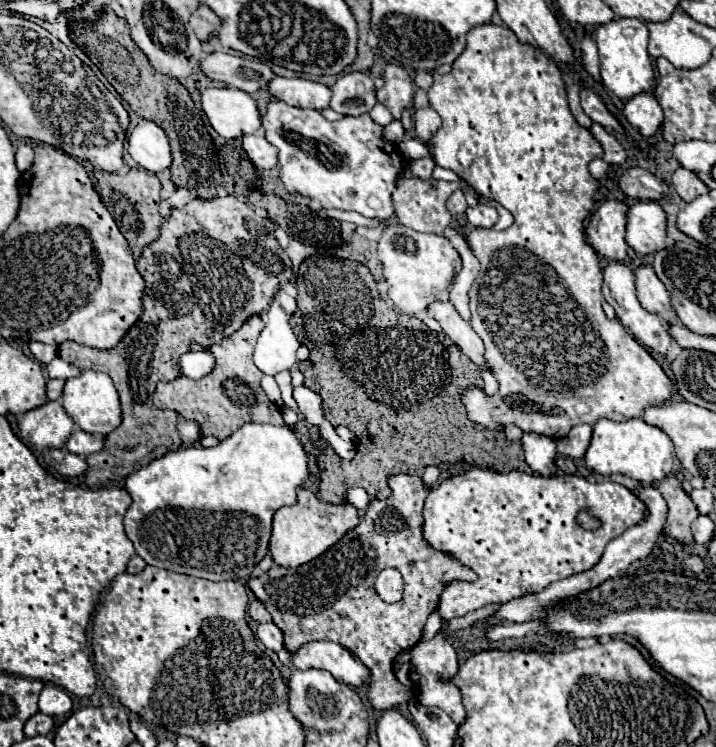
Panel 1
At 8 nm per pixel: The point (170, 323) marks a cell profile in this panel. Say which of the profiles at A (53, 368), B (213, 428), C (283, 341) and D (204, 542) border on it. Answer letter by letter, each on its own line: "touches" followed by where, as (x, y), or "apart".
A: touches (70, 363)
B: touches (235, 331)
C: touches (268, 307)
D: touches (152, 459)

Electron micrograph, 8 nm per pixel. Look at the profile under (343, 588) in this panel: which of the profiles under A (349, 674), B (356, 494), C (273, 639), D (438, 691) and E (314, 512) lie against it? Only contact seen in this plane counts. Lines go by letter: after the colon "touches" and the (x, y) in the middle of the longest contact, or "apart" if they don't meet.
A: touches (343, 647)
B: touches (367, 506)
C: touches (281, 631)
D: touches (415, 644)
E: touches (323, 552)

